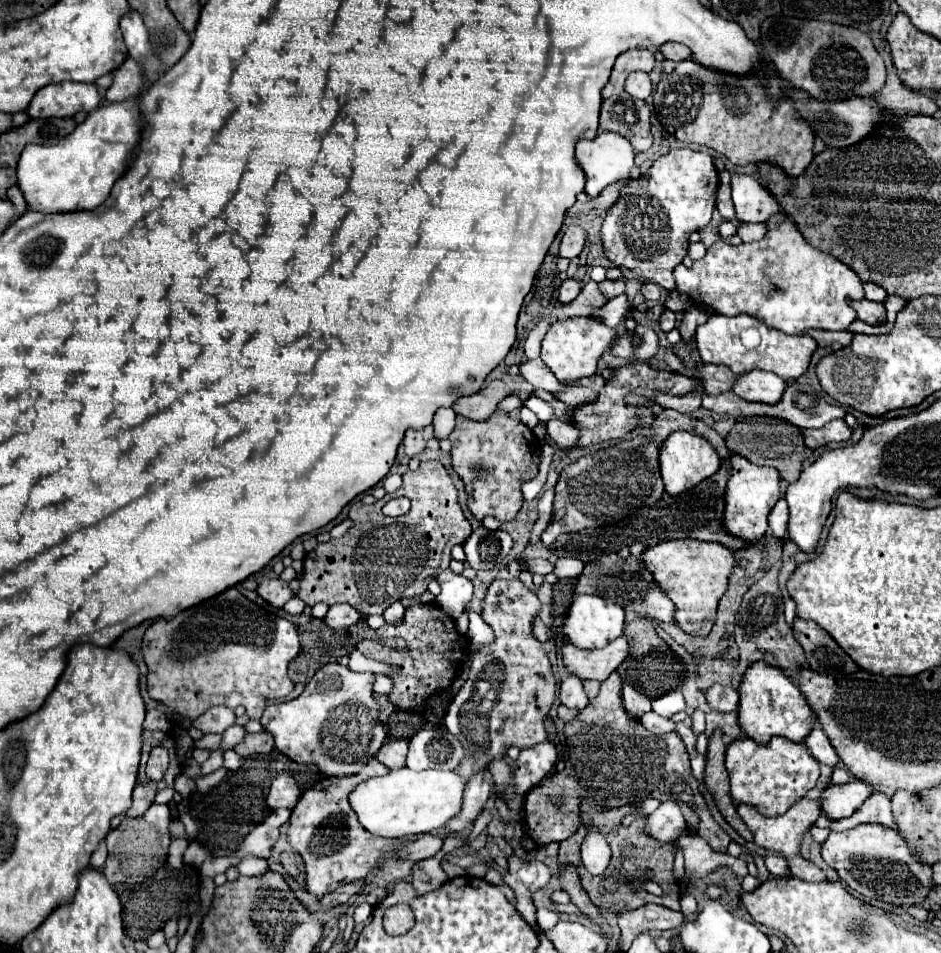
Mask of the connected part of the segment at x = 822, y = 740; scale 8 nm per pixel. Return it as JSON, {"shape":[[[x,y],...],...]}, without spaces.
{"shape":[[[812,729],[812,733],[808,735],[808,739],[804,741],[810,755],[820,763],[820,765],[828,765],[828,767],[836,767],[840,763],[836,749],[832,747],[830,739],[826,737],[826,733],[822,729]]]}

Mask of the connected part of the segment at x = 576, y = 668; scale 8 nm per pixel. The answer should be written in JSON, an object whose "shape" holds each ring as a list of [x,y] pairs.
{"shape":[[[618,637],[602,649],[584,651],[572,643],[564,643],[562,659],[566,669],[580,679],[598,679],[604,681],[618,669],[618,665],[628,657],[630,647],[626,637]]]}

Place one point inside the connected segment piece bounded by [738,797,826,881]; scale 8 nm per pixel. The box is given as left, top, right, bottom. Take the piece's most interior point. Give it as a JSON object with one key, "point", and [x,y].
{"point":[784,833]}

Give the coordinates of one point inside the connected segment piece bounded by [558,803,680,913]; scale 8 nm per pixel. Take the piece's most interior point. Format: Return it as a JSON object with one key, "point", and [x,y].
{"point":[620,888]}

